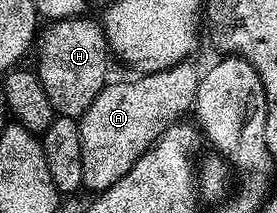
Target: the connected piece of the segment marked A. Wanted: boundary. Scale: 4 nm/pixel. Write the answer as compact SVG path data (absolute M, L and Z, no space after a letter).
M183 61L158 72L142 73L137 76L139 79L107 82L78 124L84 153L83 188L91 187L91 192L97 193L116 185L170 125L179 122L185 116L182 114L193 108L200 71L191 63Z

